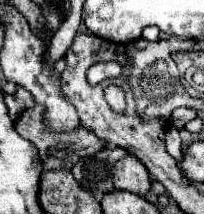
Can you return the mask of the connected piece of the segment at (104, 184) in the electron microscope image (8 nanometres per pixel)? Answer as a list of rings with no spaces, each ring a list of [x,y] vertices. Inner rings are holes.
[[[104,147],[102,151],[80,159],[72,169],[74,179],[78,185],[90,193],[110,193],[114,189],[120,191],[130,191],[130,193],[148,193],[150,191],[150,175],[146,173],[146,167],[138,159],[134,159],[132,153],[126,153],[124,149],[118,147]]]

